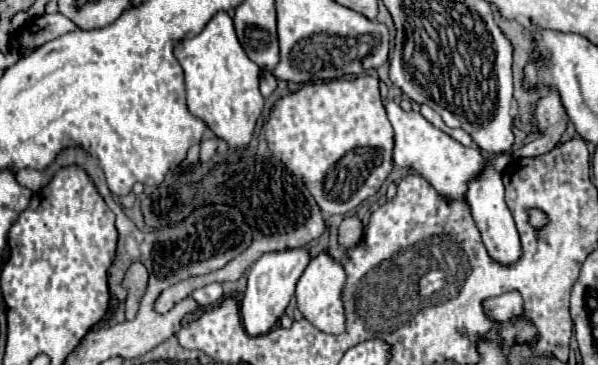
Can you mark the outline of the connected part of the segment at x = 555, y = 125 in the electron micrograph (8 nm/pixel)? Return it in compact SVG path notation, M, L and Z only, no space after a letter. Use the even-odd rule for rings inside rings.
M556 91L542 97L536 103L536 119L538 119L538 129L542 131L542 137L536 141L530 141L522 149L514 151L514 157L536 157L536 155L552 151L556 147L556 143L568 123L566 111L564 111L562 101Z

